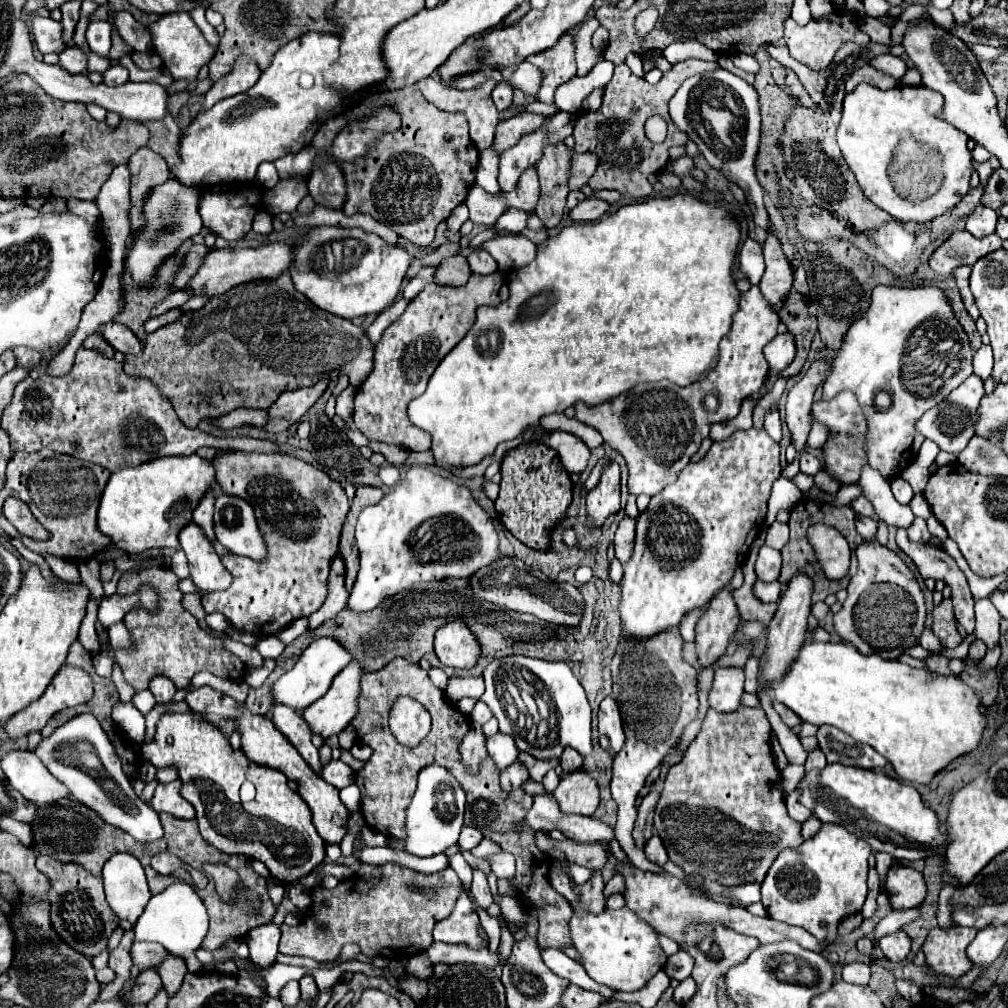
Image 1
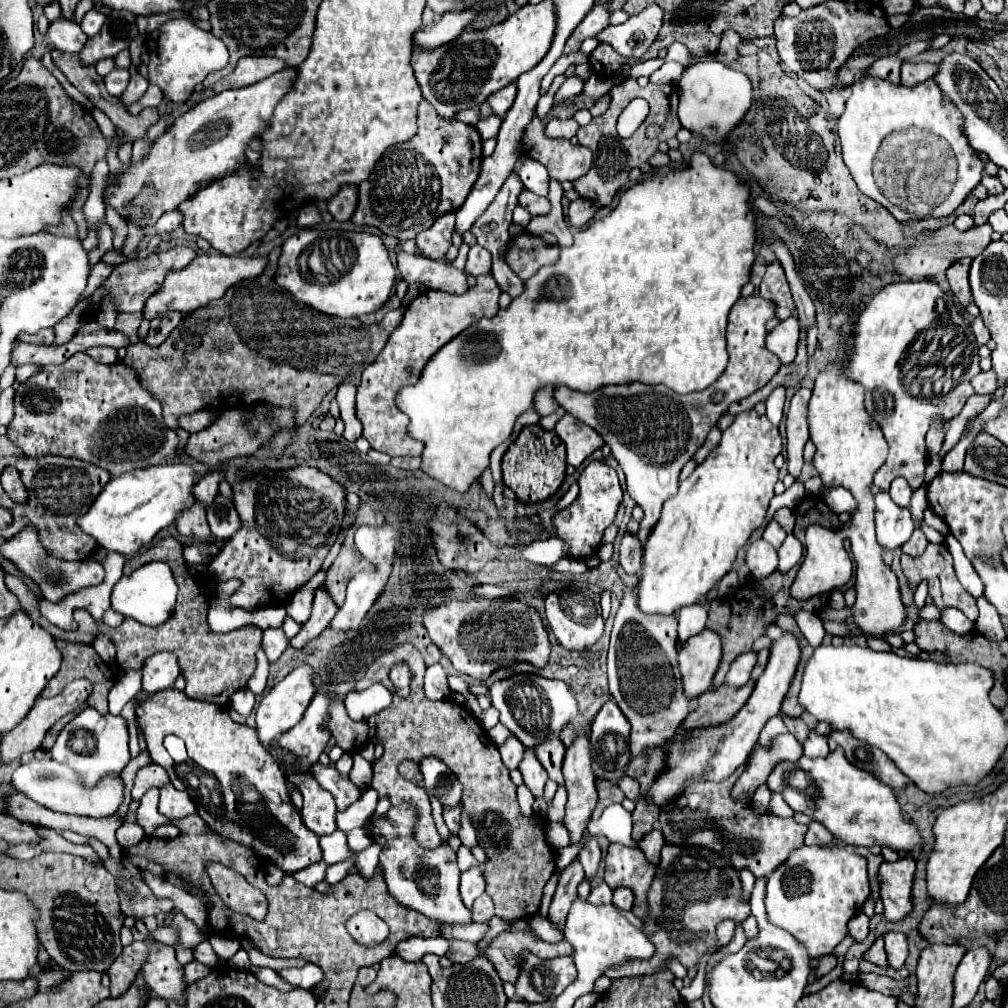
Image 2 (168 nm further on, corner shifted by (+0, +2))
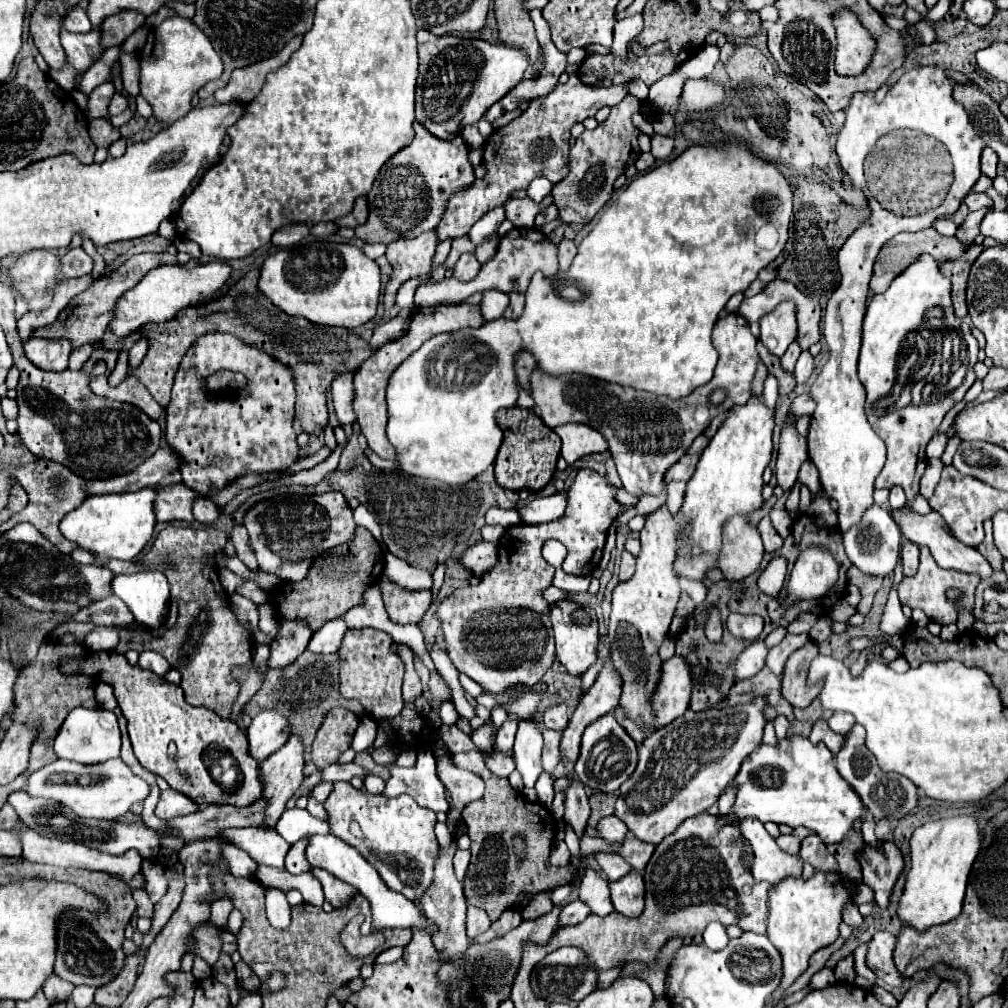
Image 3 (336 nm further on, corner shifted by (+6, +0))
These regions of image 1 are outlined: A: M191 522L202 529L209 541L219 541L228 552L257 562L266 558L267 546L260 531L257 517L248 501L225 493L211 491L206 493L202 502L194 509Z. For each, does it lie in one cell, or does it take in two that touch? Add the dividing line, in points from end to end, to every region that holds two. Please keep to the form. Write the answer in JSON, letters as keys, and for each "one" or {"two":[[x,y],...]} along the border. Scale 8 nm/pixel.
{"A":{"two":[[216,493],[213,503],[212,524],[214,536],[217,539]]}}

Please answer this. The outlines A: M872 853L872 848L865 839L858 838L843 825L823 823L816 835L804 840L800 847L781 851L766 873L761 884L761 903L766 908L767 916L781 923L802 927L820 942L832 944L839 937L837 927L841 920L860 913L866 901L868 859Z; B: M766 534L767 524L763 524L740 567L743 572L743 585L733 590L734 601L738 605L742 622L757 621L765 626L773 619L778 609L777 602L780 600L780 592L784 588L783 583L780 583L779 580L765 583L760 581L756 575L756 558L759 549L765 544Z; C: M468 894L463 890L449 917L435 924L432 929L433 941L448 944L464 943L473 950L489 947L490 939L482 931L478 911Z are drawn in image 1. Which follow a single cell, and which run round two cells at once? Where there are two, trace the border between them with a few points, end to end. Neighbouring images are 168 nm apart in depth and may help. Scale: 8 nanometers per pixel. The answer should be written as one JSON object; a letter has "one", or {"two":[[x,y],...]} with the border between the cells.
{"A":"one","B":{"two":[[759,580],[753,585],[753,593],[762,601],[776,602]]},"C":"one"}

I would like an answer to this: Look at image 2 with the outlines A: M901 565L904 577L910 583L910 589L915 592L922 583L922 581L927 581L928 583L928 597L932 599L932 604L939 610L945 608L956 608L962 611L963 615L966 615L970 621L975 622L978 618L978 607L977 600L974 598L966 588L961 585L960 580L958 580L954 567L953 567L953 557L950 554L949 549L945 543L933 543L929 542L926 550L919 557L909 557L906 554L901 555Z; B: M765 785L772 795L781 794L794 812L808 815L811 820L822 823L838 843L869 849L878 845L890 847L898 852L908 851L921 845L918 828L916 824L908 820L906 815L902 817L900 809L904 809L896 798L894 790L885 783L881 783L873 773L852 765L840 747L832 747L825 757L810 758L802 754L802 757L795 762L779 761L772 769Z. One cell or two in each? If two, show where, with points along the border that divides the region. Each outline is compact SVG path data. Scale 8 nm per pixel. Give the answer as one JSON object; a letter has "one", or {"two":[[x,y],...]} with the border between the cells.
{"A":"one","B":"one"}

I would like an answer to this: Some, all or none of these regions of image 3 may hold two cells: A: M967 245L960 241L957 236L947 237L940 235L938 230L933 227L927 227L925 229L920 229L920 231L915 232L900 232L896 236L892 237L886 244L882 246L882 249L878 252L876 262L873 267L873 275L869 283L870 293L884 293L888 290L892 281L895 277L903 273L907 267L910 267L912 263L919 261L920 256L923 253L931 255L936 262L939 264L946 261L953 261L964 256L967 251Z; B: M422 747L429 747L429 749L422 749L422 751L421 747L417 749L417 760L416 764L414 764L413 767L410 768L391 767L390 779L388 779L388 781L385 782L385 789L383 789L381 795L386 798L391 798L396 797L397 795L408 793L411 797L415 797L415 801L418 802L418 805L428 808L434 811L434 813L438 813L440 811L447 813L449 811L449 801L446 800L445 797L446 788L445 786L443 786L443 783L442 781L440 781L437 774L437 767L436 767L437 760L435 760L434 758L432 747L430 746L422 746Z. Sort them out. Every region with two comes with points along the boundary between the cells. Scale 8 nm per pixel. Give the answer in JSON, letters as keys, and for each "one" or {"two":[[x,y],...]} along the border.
{"A":"one","B":"one"}

